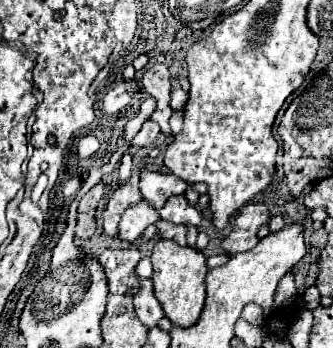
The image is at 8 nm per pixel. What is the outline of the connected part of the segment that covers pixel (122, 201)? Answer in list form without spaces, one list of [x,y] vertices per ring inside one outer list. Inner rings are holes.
[[[132,174],[128,178],[128,182],[124,182],[122,186],[116,188],[116,192],[110,196],[108,204],[106,204],[106,210],[102,212],[102,218],[104,218],[104,234],[110,236],[110,238],[116,238],[118,236],[118,222],[120,222],[120,216],[122,212],[140,202],[142,200],[142,194],[138,190],[138,180],[140,176],[138,174]]]

